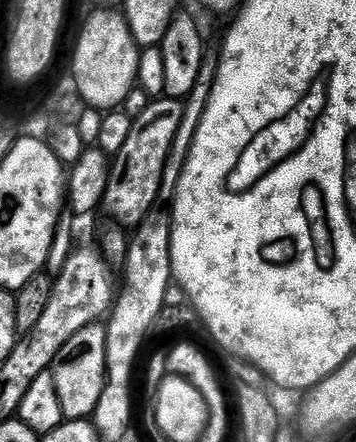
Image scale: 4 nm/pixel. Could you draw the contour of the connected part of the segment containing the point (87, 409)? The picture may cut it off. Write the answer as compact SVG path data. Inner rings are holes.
M99 322L91 323L86 329L74 333L58 353L51 365L54 389L58 389L58 405L62 405L65 420L88 419L95 416L100 394L104 391L104 381L108 377L107 330Z

